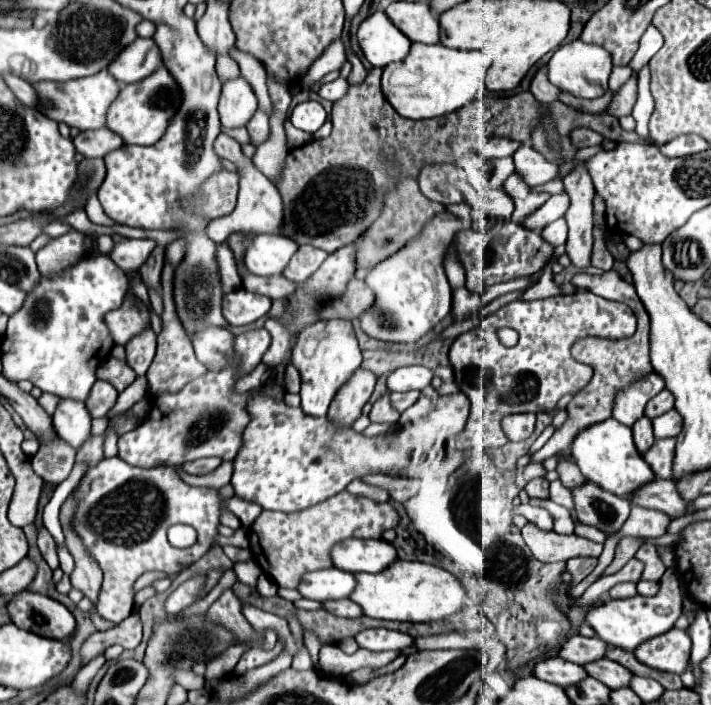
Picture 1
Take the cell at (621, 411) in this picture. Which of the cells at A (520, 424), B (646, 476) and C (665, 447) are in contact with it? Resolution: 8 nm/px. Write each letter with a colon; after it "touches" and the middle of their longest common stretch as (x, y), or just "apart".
A: apart
B: touches (619, 422)
C: apart

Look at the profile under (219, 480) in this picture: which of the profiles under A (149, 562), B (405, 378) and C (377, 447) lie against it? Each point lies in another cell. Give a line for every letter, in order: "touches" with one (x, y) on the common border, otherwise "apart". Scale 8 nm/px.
A: touches (192, 484)
B: apart
C: touches (232, 471)

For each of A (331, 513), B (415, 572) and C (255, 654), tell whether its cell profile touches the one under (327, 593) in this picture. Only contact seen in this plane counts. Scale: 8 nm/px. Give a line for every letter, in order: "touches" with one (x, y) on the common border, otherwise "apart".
A: touches (312, 571)
B: touches (355, 586)
C: apart

